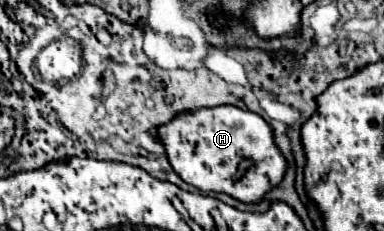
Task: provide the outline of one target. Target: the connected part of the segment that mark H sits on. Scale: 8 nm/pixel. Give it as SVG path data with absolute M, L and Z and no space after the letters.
M217 105L217 107L201 107L185 113L177 113L173 121L157 127L157 137L165 149L165 155L173 167L173 171L189 185L199 191L215 191L227 193L243 203L255 203L263 199L263 195L273 189L285 173L285 159L273 143L271 127L257 113L243 111L233 105Z

